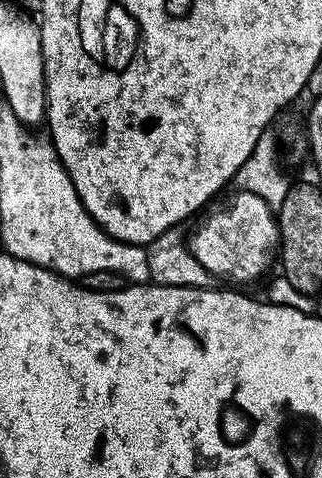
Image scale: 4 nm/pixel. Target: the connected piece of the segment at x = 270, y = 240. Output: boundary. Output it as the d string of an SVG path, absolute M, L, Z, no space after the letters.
M238 191L237 196L229 200L222 208L217 208L190 236L187 236L189 253L203 266L203 270L209 272L210 277L221 280L234 280L234 285L245 286L252 280L257 280L269 268L269 263L274 263L275 253L279 248L277 234L277 218L274 209L263 198L259 198L250 192Z

